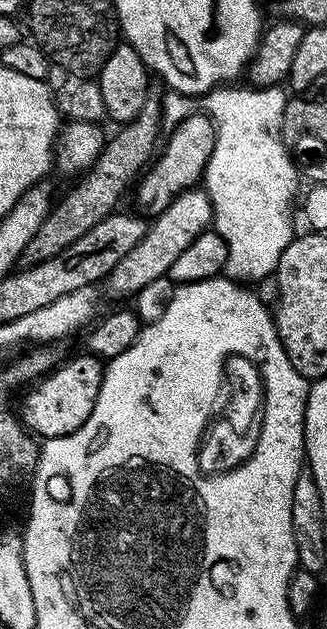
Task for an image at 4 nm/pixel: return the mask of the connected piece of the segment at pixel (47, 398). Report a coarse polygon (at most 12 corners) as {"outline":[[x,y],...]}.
{"outline":[[60,362],[24,397],[21,422],[44,440],[89,421],[105,363]]}

